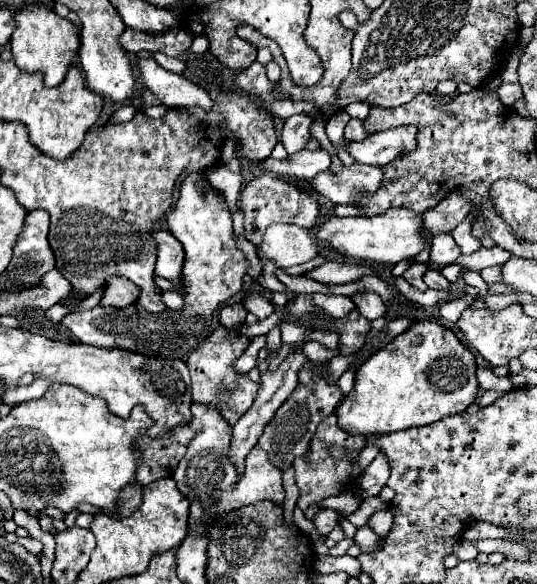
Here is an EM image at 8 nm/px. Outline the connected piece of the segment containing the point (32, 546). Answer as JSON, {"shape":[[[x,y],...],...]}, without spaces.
{"shape":[[[7,533],[7,535],[5,535],[5,539],[7,539],[7,541],[15,541],[15,543],[23,545],[23,547],[25,547],[29,553],[33,553],[33,555],[39,555],[39,553],[41,553],[41,549],[43,549],[41,541],[37,541],[37,539],[33,539],[33,537],[17,537],[17,535]]]}

